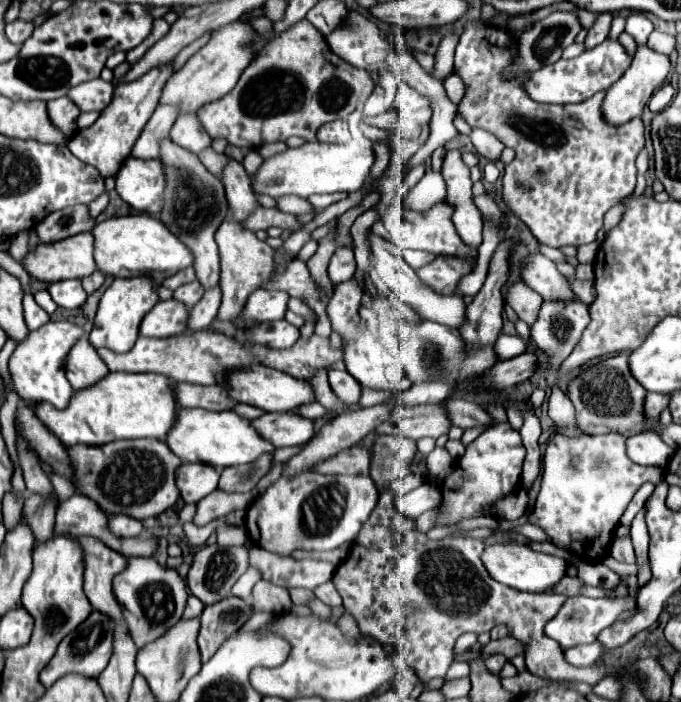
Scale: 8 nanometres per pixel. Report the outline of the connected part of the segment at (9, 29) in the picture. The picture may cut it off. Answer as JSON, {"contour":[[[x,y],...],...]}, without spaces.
{"contour":[[[12,21],[6,25],[6,37],[14,45],[22,45],[34,31],[34,25],[30,21]]]}

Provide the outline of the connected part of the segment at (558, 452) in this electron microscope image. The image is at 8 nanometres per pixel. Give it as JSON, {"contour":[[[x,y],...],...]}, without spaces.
{"contour":[[[618,433],[578,439],[554,435],[544,453],[542,489],[528,513],[528,523],[540,527],[548,535],[550,543],[580,559],[604,559],[614,529],[620,525],[620,517],[638,487],[646,481],[660,483],[664,477],[662,473],[656,473],[654,467],[642,467],[630,461],[624,441],[626,437]]]}

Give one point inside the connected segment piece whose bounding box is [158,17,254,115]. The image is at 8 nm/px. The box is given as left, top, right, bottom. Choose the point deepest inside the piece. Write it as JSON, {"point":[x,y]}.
{"point":[209,74]}

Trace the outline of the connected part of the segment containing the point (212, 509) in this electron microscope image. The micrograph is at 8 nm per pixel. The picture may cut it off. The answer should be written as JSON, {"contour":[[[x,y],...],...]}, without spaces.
{"contour":[[[216,489],[210,495],[206,495],[202,501],[198,501],[192,523],[202,527],[236,509],[246,509],[252,503],[252,499],[254,499],[252,493],[222,493],[220,489]]]}

